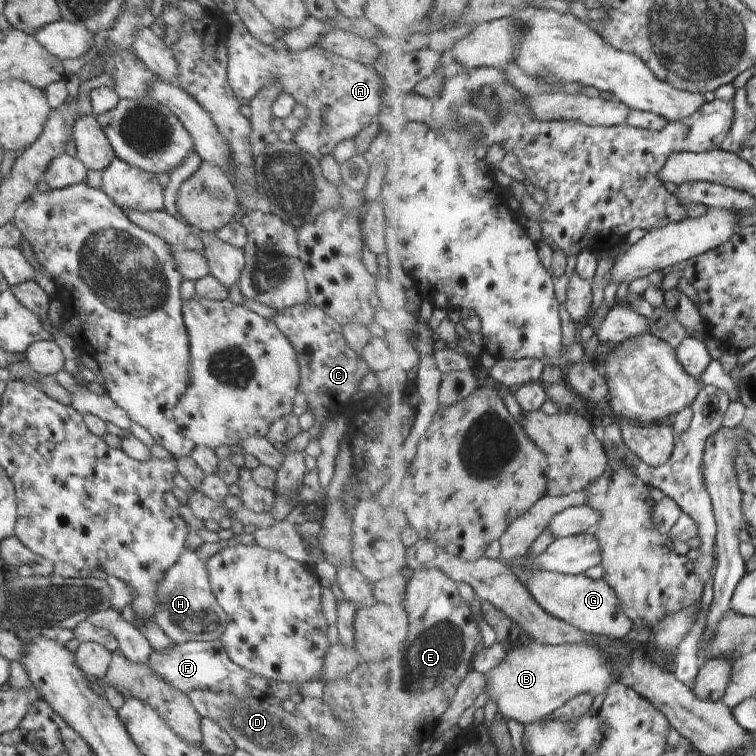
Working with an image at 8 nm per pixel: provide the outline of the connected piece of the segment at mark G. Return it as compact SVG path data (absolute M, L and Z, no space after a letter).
M538 571L527 585L534 598L550 614L586 632L624 640L636 628L635 622L623 611L619 594L605 578L593 579L586 573L569 575L554 571Z

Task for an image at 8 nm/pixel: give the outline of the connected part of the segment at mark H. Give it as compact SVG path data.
M184 549L179 561L165 572L155 599L159 606L154 611L154 621L174 644L218 641L226 630L227 614L212 594L206 561L199 559L193 549Z

